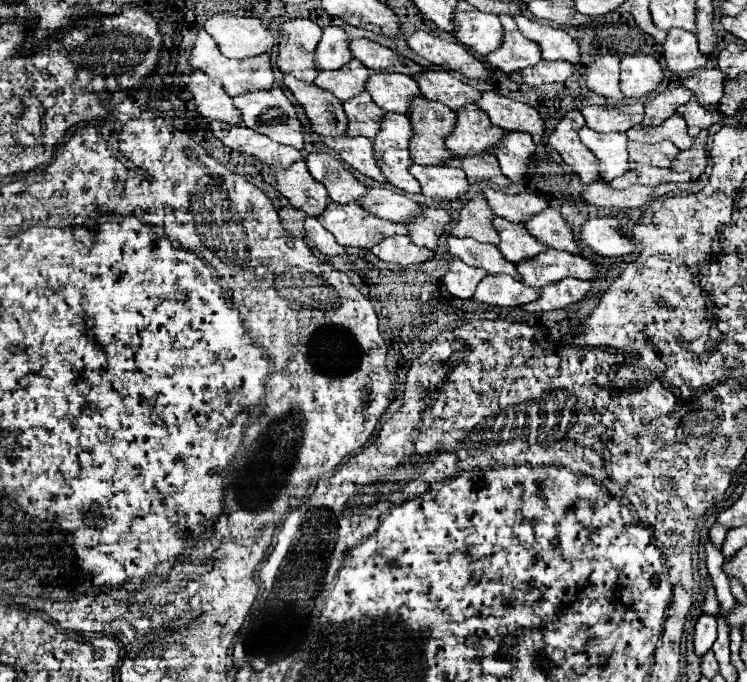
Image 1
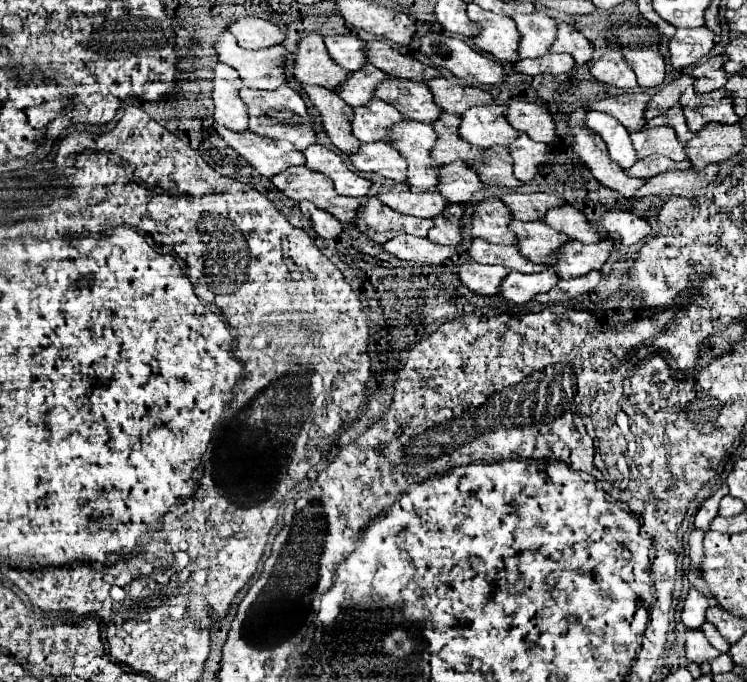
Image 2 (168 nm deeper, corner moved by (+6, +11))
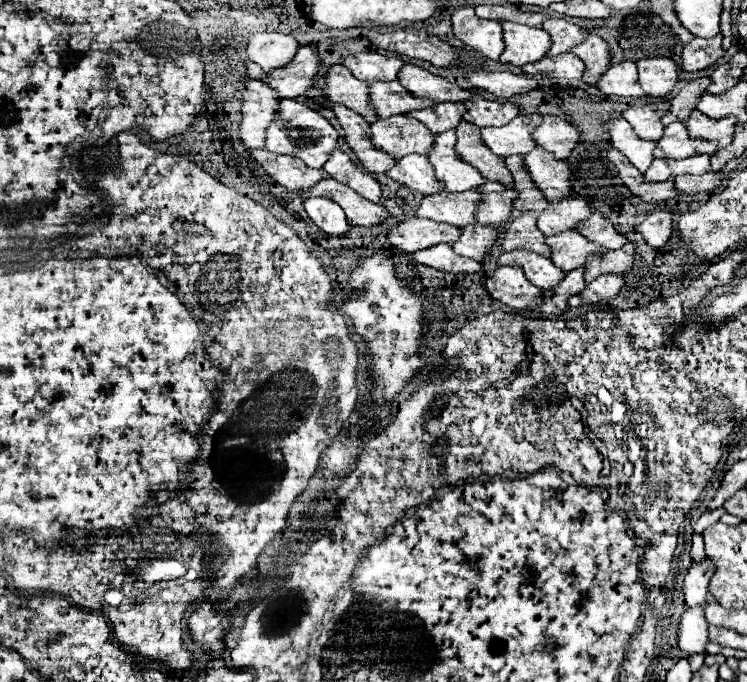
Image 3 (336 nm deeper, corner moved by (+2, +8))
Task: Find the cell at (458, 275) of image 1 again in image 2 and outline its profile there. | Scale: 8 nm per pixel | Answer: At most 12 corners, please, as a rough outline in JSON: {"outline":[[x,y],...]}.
{"outline":[[502,265],[460,267],[460,281],[478,295],[498,295],[510,269]]}

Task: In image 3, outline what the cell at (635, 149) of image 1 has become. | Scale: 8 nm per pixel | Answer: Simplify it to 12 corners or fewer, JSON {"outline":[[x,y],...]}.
{"outline":[[682,122],[664,128],[656,158],[684,160],[716,152],[716,144],[694,140]]}

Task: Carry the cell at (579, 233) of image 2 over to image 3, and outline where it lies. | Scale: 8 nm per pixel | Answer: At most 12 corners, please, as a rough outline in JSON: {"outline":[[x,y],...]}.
{"outline":[[592,216],[576,230],[590,242],[608,250],[622,248],[628,240],[600,216]]}

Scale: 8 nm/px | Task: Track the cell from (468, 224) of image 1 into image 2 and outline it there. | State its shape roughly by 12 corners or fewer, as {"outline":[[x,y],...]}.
{"outline":[[500,199],[478,203],[472,235],[516,245],[512,213]]}

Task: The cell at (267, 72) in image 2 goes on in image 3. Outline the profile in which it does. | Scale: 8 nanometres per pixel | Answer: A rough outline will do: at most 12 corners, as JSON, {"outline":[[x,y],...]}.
{"outline":[[300,46],[282,68],[266,74],[246,58],[250,78],[282,98],[304,96],[318,72],[318,52]]}

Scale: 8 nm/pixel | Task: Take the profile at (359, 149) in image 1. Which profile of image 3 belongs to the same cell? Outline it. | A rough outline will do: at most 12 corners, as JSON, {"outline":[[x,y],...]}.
{"outline":[[422,154],[396,160],[386,174],[424,196],[442,192]]}

